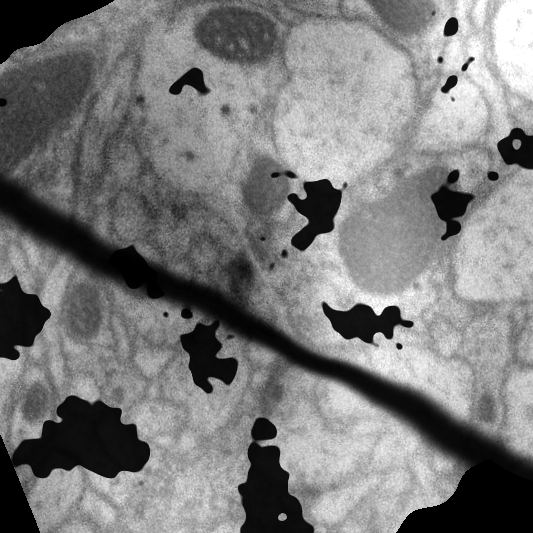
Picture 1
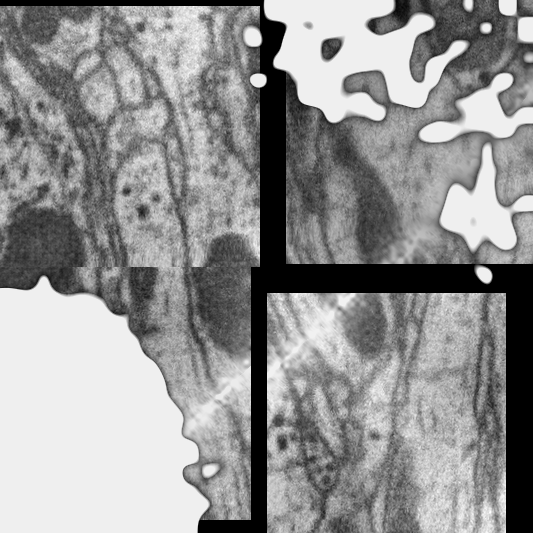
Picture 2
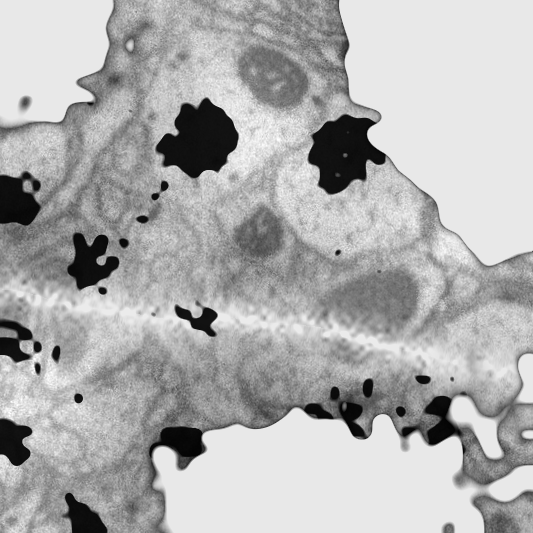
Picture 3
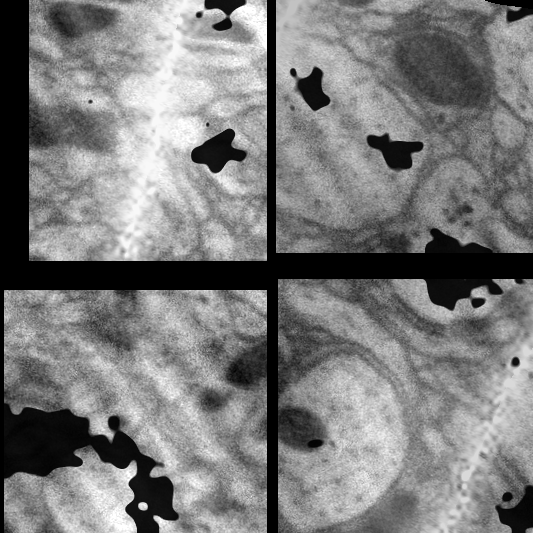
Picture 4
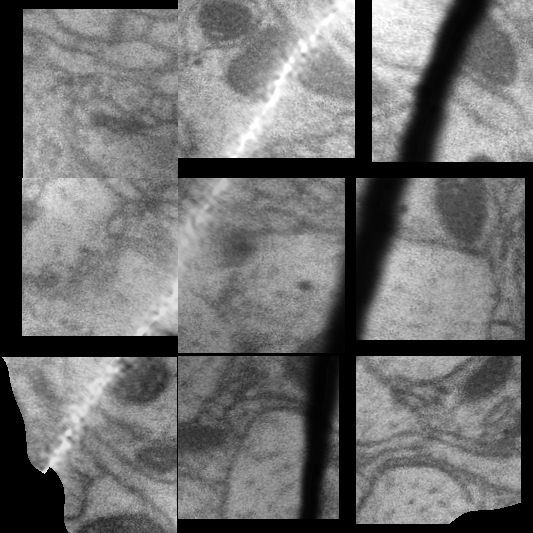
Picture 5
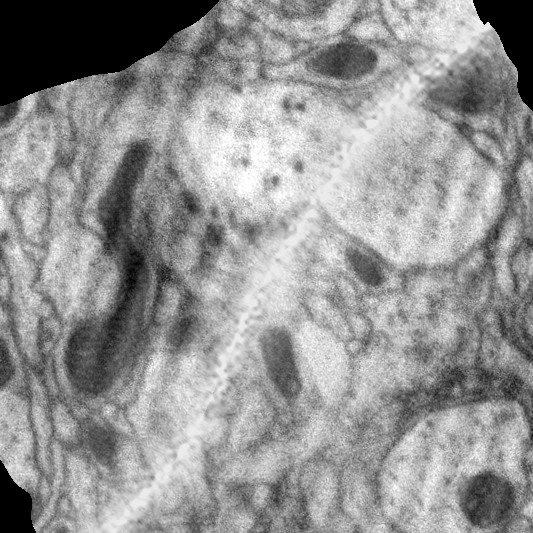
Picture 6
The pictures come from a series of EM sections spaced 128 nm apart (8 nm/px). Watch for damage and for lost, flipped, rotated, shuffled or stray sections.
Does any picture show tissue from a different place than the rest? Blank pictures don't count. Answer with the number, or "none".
2

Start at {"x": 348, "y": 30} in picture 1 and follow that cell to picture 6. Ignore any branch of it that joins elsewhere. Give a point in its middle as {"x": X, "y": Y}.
{"x": 414, "y": 188}

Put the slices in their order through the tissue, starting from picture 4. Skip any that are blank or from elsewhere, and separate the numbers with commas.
4, 6, 3, 1, 5

